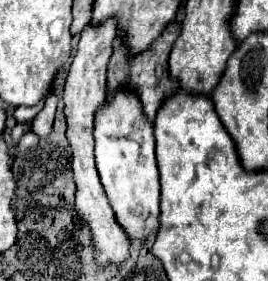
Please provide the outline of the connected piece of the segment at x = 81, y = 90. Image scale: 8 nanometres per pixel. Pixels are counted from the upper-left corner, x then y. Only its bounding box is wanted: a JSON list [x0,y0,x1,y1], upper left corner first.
[64,18,130,264]

